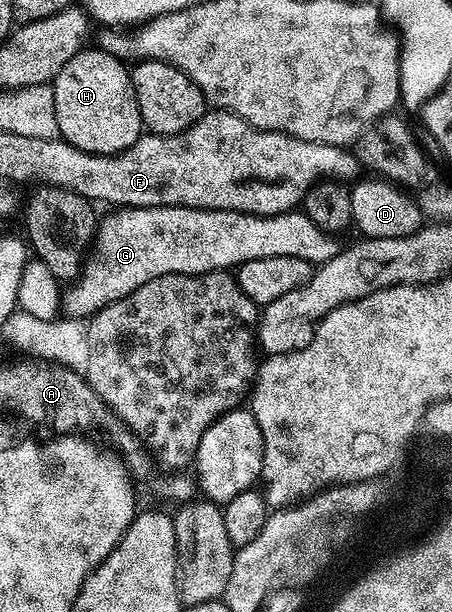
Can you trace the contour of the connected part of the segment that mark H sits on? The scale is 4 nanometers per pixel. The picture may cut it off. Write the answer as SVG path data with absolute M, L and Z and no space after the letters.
M102 49L78 51L57 73L53 81L56 101L56 117L62 142L72 143L78 151L90 155L120 155L144 134L143 118L137 105L135 90L131 84L128 64Z

